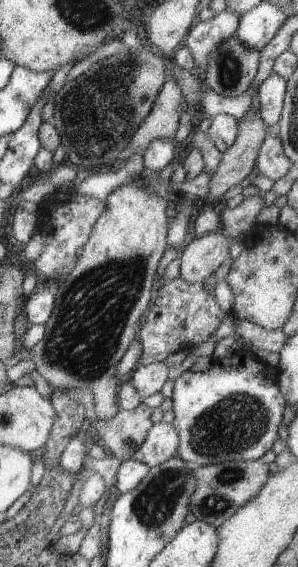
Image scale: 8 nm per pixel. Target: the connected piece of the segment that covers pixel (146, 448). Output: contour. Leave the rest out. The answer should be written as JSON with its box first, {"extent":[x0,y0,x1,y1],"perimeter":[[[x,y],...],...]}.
{"extent":[131,422,179,467],"perimeter":[[[156,422],[148,428],[144,441],[132,454],[131,459],[154,467],[175,456],[179,439],[177,431],[171,424]]]}

